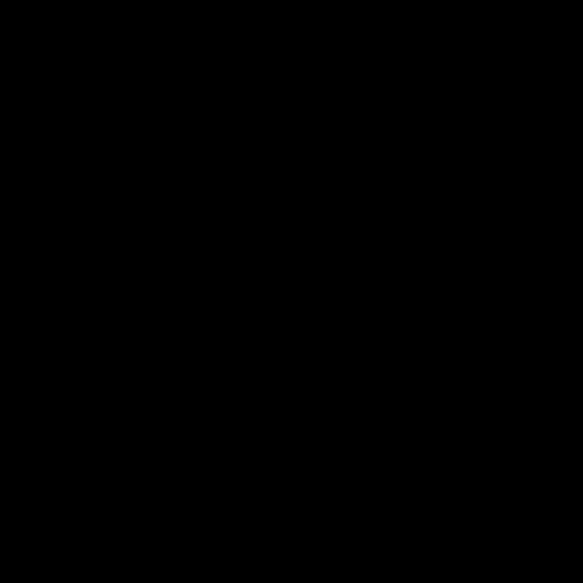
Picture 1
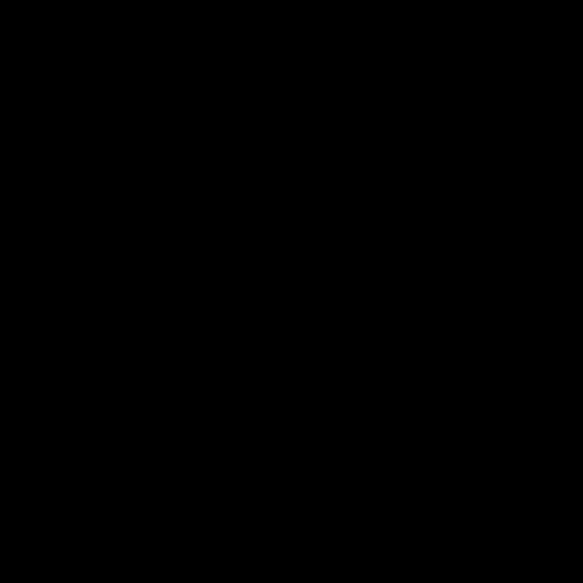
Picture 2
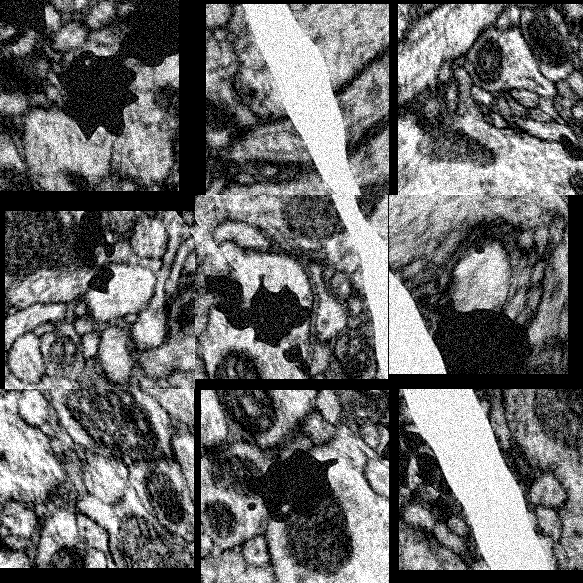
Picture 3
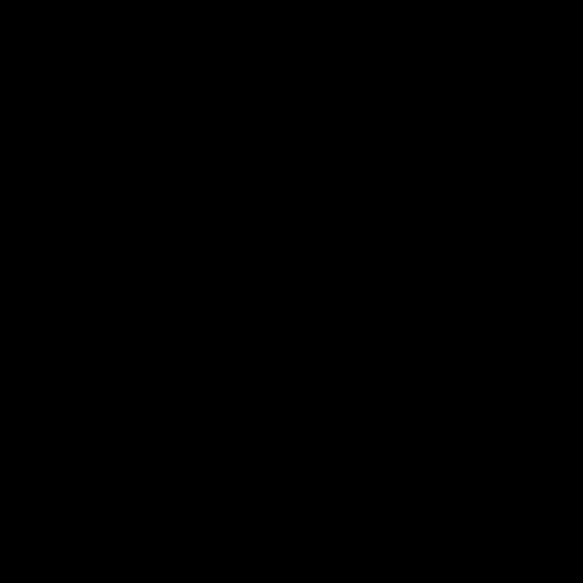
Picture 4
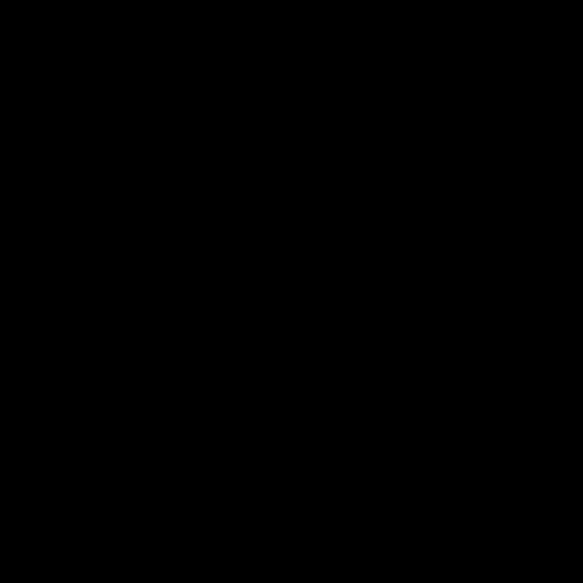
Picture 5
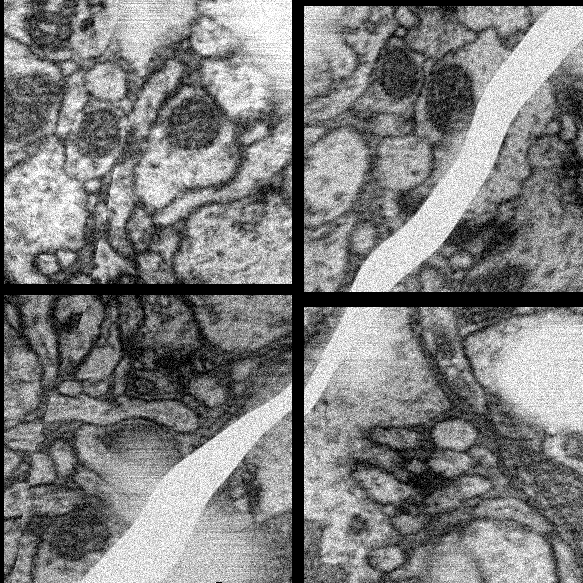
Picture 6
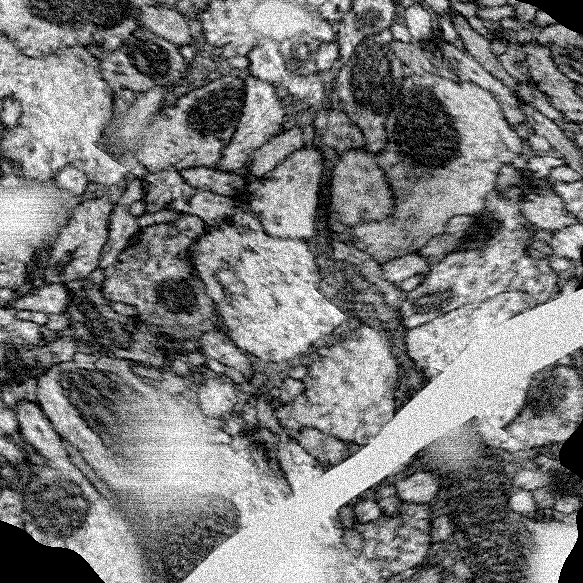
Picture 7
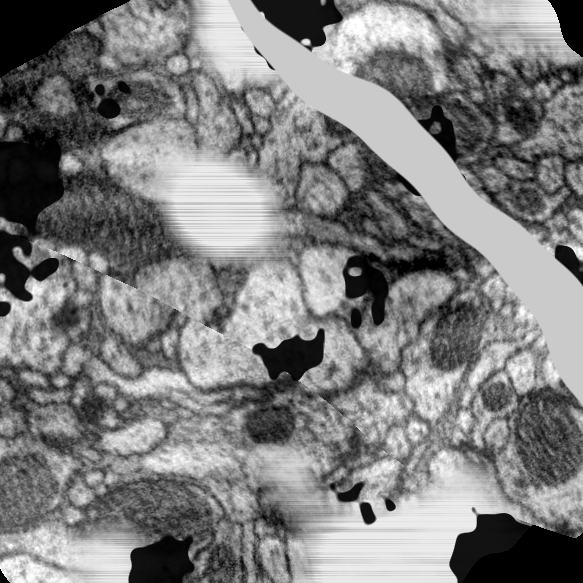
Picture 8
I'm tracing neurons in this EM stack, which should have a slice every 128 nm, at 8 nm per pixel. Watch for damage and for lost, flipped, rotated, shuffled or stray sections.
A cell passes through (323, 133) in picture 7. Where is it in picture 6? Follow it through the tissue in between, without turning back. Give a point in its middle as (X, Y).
(395, 126)

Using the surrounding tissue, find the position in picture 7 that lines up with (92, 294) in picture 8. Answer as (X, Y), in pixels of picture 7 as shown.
(355, 445)

